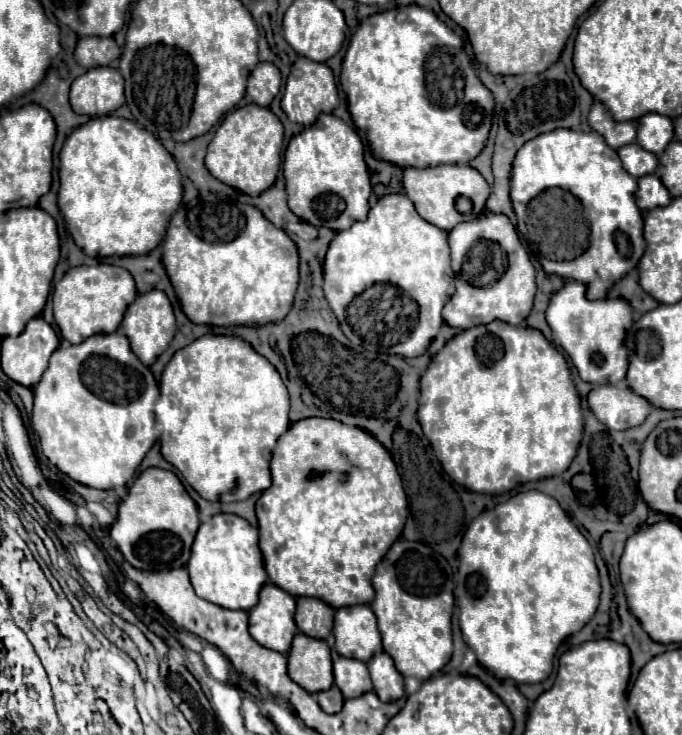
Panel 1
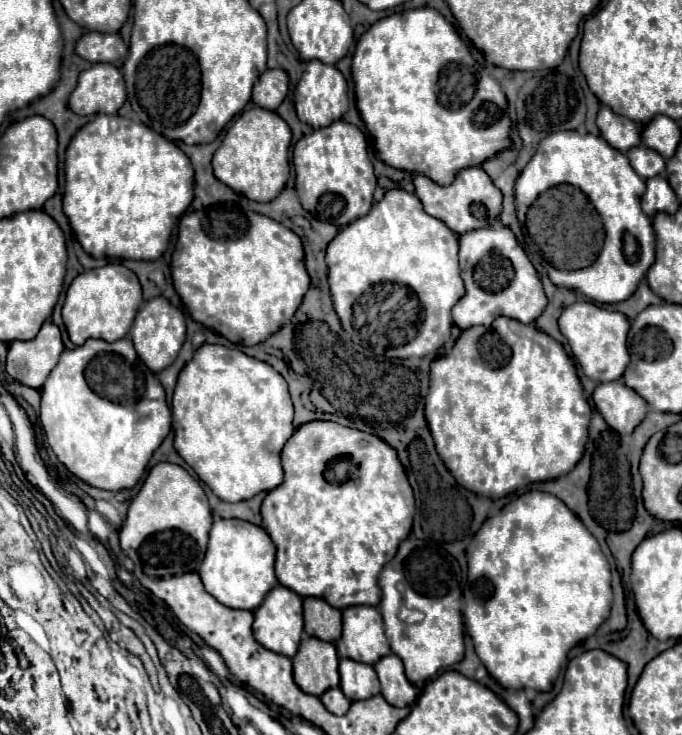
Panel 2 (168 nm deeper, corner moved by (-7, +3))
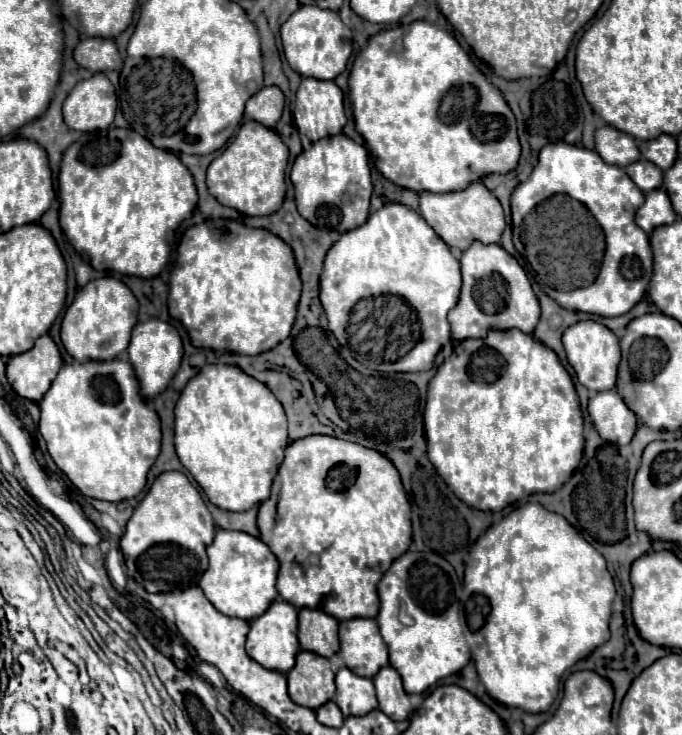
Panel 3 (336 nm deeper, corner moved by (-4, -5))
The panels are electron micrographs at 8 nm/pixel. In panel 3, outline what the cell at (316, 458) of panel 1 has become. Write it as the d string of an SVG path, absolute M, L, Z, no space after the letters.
M310 435L308 439L298 439L296 443L290 443L286 447L286 457L284 457L284 461L282 461L282 465L278 469L278 475L274 479L274 485L272 485L272 495L270 495L268 501L264 501L260 505L260 511L258 511L258 529L260 529L260 539L272 549L272 553L280 561L278 583L276 583L276 589L278 589L280 597L284 601L292 603L296 609L302 609L302 607L320 609L320 611L336 617L338 621L354 619L354 617L376 617L378 615L380 601L378 601L376 585L378 585L380 577L384 575L384 571L392 565L392 561L398 559L400 555L404 555L408 551L410 541L412 541L410 503L408 503L406 491L402 487L400 473L392 465L392 461L388 457L380 455L378 451L372 451L372 449L362 447L358 443L350 443L350 441L342 441L342 439L336 439L336 437L328 437L328 435Z

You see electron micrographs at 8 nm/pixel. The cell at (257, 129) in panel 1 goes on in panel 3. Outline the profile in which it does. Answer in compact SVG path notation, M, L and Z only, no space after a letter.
M244 121L230 145L208 165L208 191L226 207L232 207L250 217L272 215L280 209L286 195L286 165L288 147L276 131L256 123Z

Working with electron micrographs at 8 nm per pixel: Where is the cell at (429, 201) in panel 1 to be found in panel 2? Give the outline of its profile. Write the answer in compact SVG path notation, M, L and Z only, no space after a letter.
M481 167L461 169L451 185L437 185L425 175L415 175L413 179L415 195L421 199L425 213L441 219L457 235L471 231L475 227L489 227L497 221L501 211L501 191L493 185L489 175Z

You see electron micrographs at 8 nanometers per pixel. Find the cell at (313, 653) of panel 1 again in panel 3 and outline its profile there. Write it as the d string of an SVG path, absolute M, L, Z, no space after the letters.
M300 651L296 665L292 667L292 671L288 671L286 677L290 699L302 707L318 709L334 697L336 687L330 663L316 653Z

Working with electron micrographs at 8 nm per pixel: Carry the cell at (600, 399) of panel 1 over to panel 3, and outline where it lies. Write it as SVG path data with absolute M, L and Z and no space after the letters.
M614 389L592 397L588 403L588 415L600 437L608 439L608 443L628 445L636 433L638 419Z

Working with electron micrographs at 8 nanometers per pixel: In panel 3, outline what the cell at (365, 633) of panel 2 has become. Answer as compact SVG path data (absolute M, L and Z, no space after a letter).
M376 619L340 621L339 640L339 651L329 659L334 672L348 667L356 675L372 679L382 667L390 665Z

